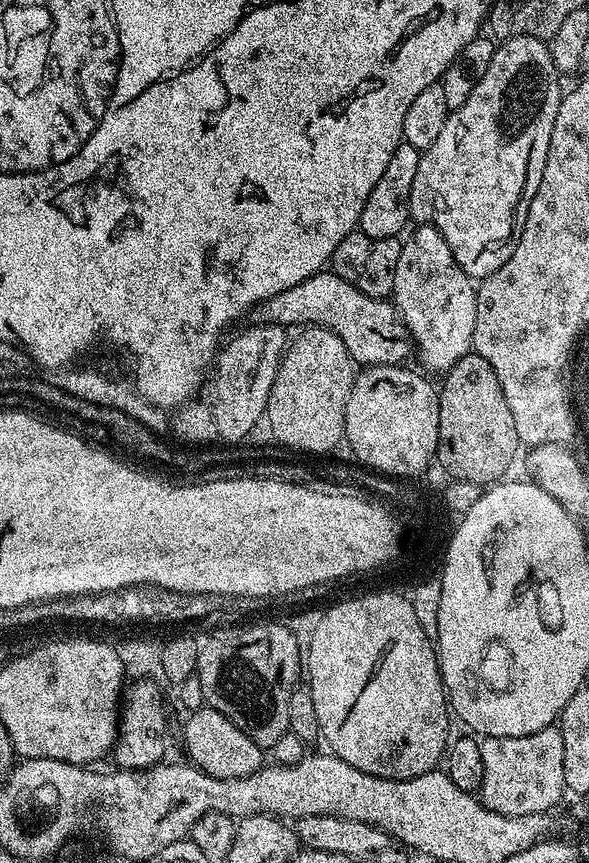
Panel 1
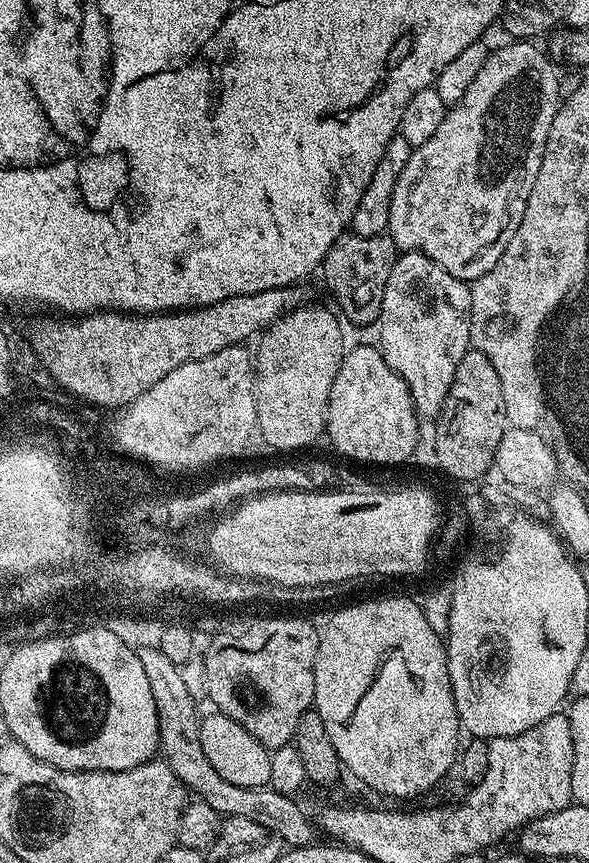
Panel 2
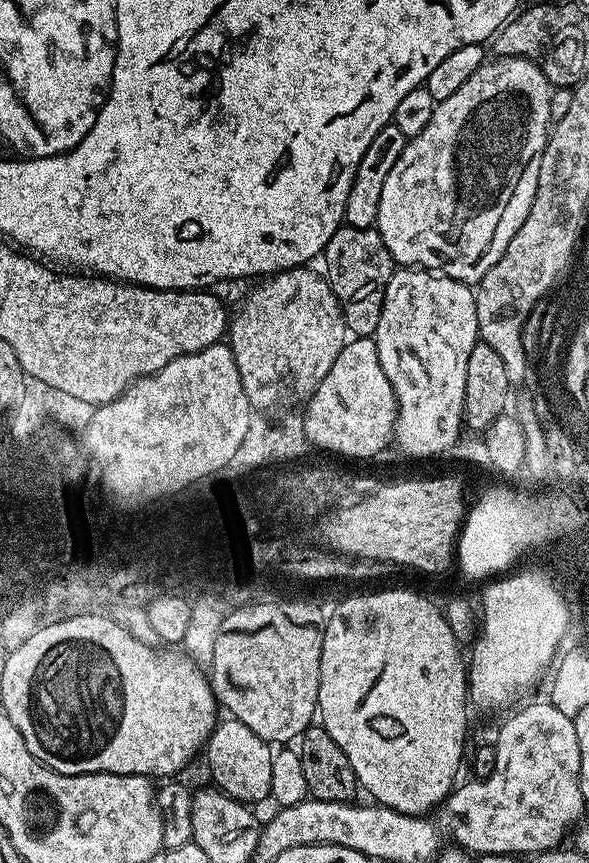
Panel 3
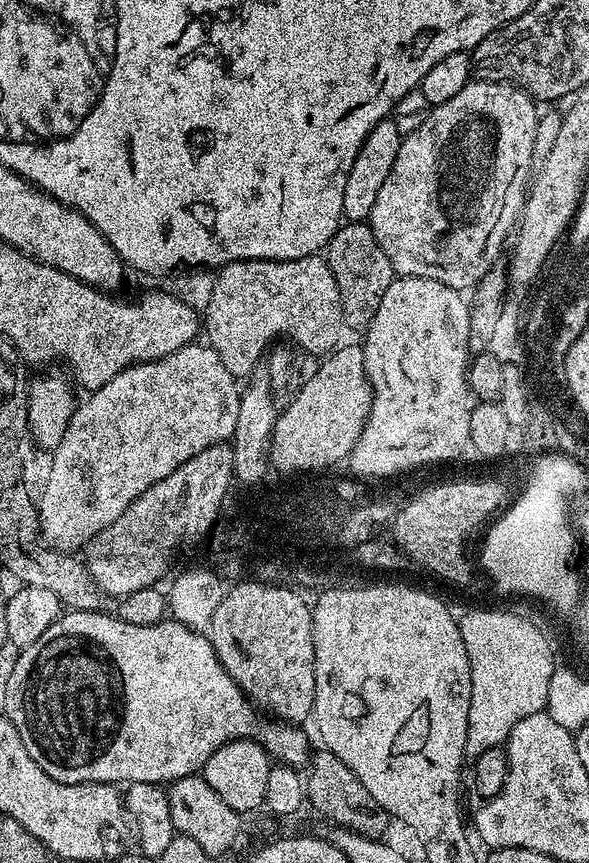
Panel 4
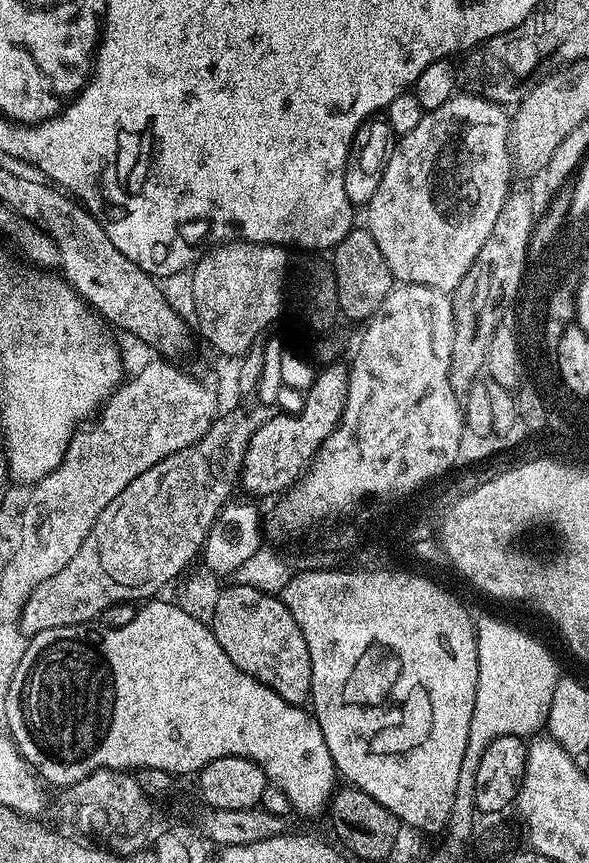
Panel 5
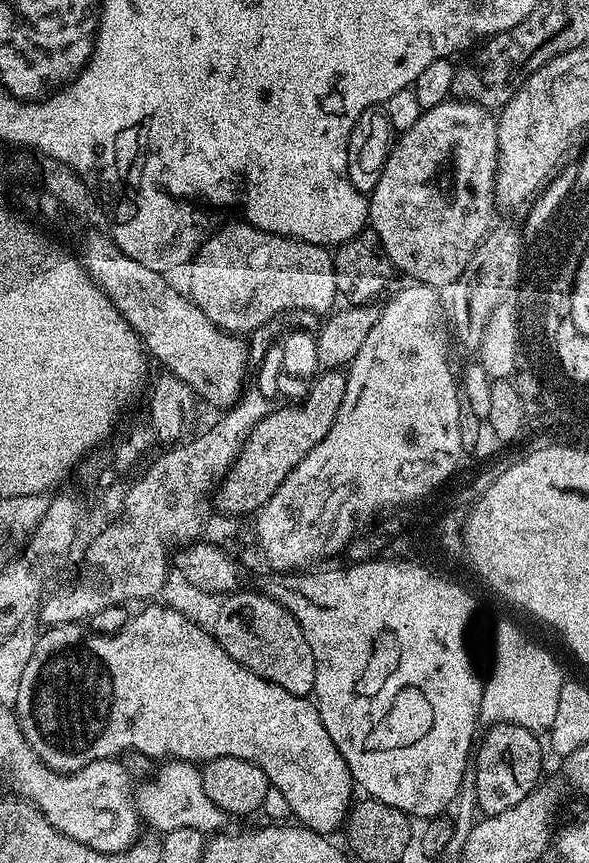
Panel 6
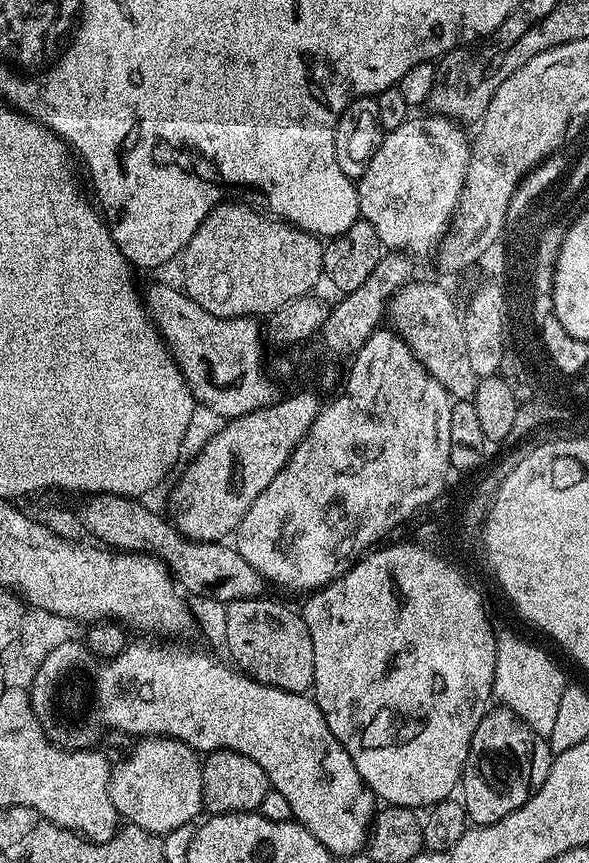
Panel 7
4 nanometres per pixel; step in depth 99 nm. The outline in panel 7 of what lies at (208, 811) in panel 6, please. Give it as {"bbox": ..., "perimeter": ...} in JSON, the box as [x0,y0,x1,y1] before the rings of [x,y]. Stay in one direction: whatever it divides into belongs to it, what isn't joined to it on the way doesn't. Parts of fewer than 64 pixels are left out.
{"bbox":[108,737,203,836],"perimeter":[[[143,737],[137,744],[139,745],[128,759],[113,767],[108,789],[116,811],[133,827],[159,836],[195,821],[194,818],[203,809],[201,784],[203,765],[196,750],[181,740],[168,737]]]}

